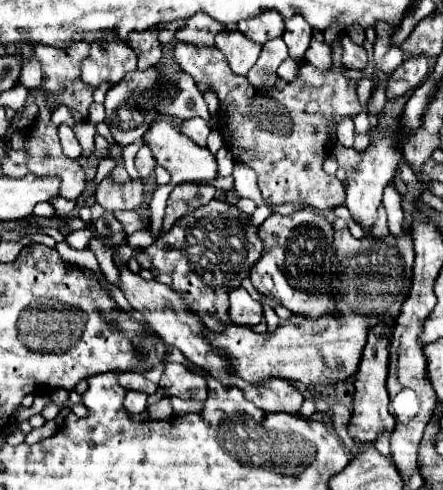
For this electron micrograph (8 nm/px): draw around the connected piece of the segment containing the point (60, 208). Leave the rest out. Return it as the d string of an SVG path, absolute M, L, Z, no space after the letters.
M63 197L51 199L49 202L54 207L57 217L67 217L67 215L69 215L69 213L75 209L75 205L77 205L77 201L71 201L71 199L63 199Z

